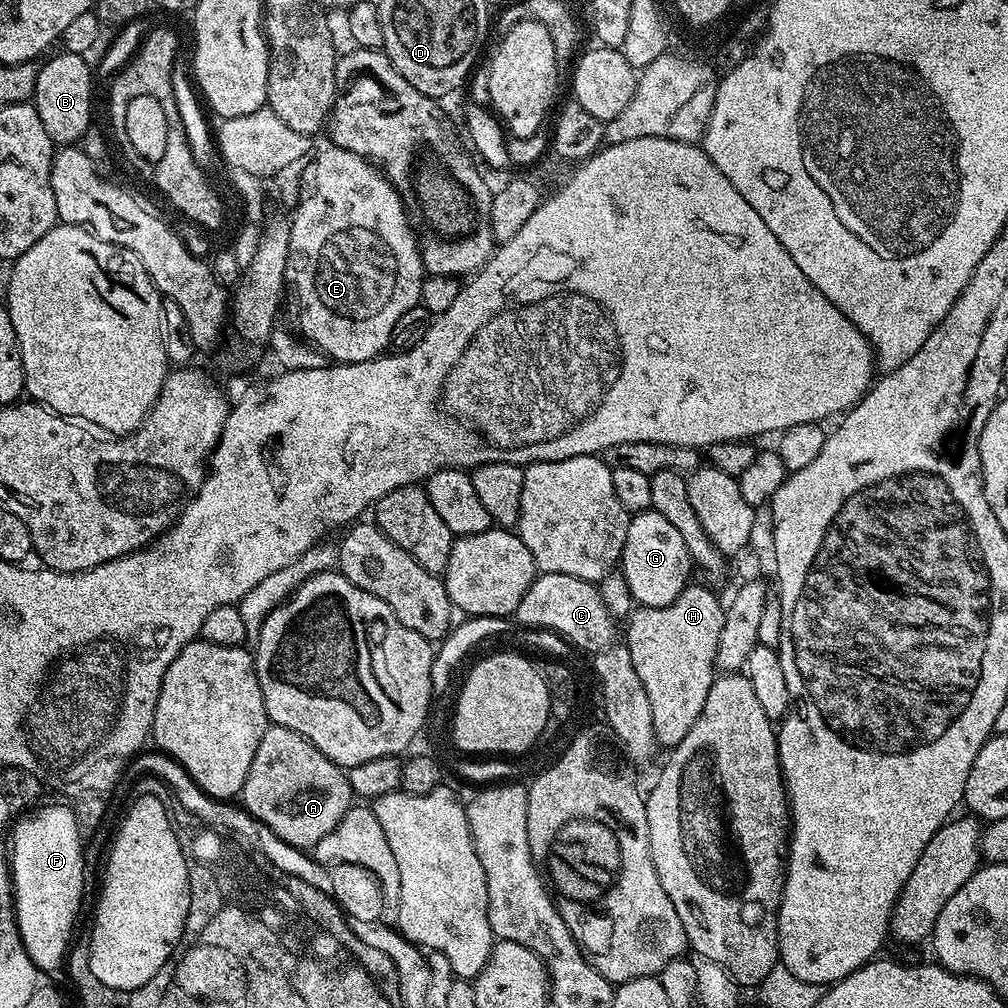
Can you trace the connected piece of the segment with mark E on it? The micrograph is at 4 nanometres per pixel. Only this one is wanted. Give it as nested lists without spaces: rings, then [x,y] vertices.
[[[361,160],[350,162],[352,163],[349,164],[348,168],[316,169],[317,165],[312,162],[305,167],[300,200],[290,216],[290,250],[286,254],[286,274],[284,275],[286,308],[288,304],[288,316],[292,319],[293,324],[291,327],[293,329],[300,328],[299,335],[308,344],[323,353],[329,361],[337,364],[366,362],[381,355],[390,345],[391,331],[394,330],[394,324],[398,318],[401,318],[406,310],[420,304],[420,291],[426,275],[424,263],[420,257],[417,233],[408,222],[408,213],[404,211],[404,203],[400,201],[400,196],[396,193],[396,188],[391,180],[375,164]]]

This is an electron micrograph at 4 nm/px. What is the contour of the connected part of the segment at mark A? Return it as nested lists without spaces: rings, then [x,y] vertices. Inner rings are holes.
[[[272,724],[266,734],[262,734],[262,742],[258,742],[258,754],[254,754],[254,762],[250,762],[250,774],[246,774],[239,799],[257,825],[274,830],[274,834],[278,834],[282,842],[290,842],[290,846],[311,850],[342,820],[342,814],[353,807],[354,793],[347,771],[326,758],[318,746],[294,730]]]

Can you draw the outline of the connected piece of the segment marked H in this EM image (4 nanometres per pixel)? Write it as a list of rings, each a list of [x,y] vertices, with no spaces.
[[[696,582],[670,602],[670,606],[661,608],[641,608],[627,617],[628,640],[626,646],[630,650],[630,658],[634,662],[634,670],[638,670],[638,678],[642,678],[642,686],[646,688],[646,698],[650,700],[650,714],[654,720],[656,743],[661,749],[671,750],[682,738],[686,738],[686,730],[698,722],[698,714],[702,714],[702,706],[706,706],[706,694],[710,694],[710,686],[718,675],[716,655],[718,654],[718,637],[722,635],[725,605],[708,588]]]

